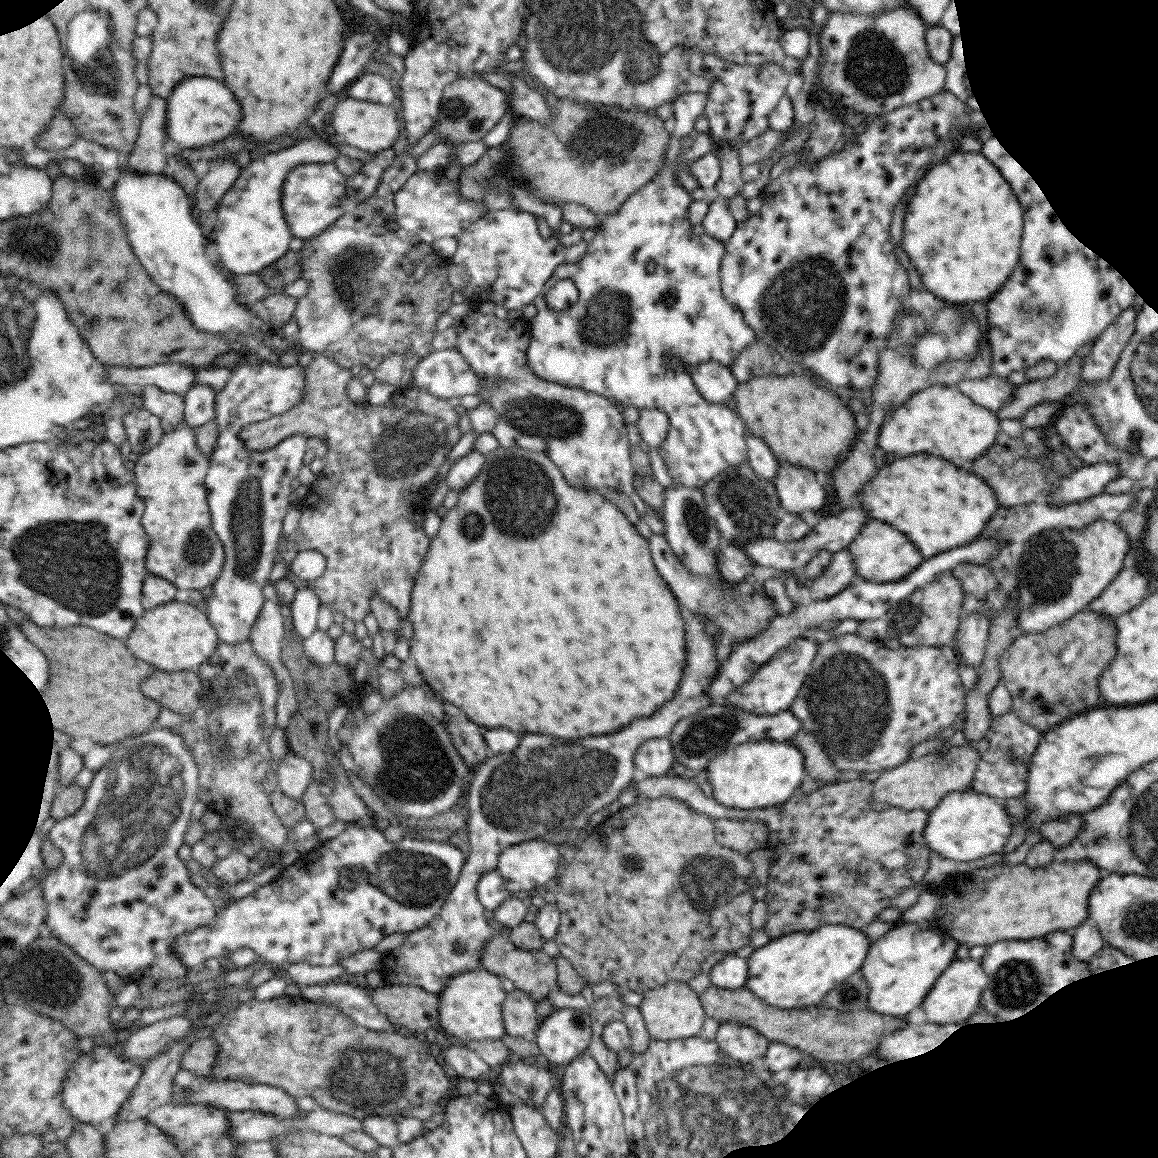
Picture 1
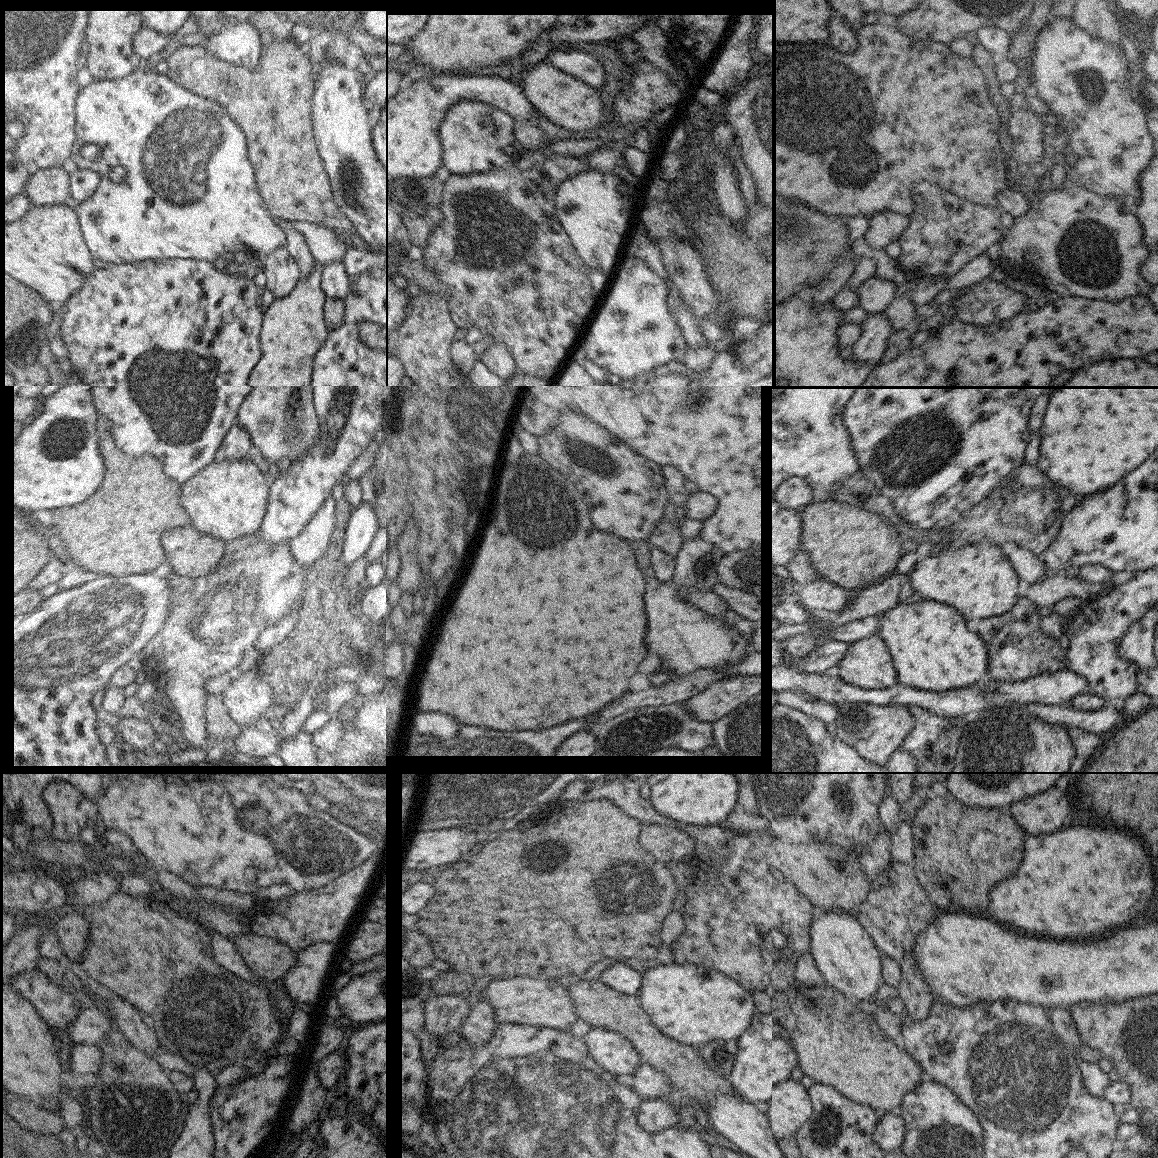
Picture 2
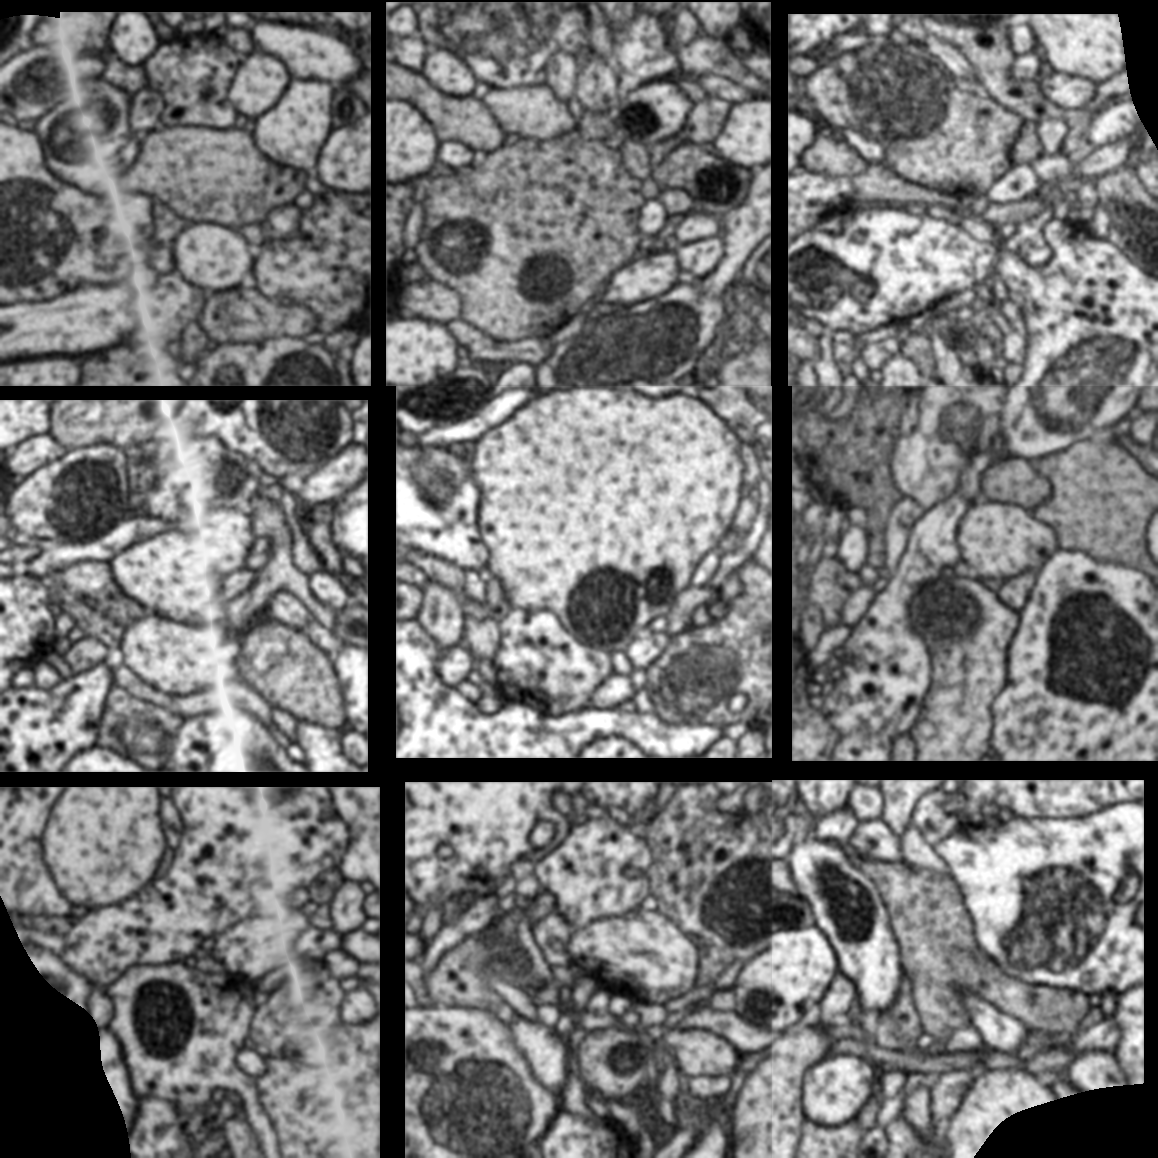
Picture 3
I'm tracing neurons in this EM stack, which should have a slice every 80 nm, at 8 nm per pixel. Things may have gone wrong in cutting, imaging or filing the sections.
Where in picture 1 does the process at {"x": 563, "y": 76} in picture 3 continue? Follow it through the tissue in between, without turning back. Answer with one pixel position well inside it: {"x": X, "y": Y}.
{"x": 640, "y": 1038}

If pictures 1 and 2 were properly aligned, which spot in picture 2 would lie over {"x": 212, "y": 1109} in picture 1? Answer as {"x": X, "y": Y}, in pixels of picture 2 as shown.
{"x": 75, "y": 997}

